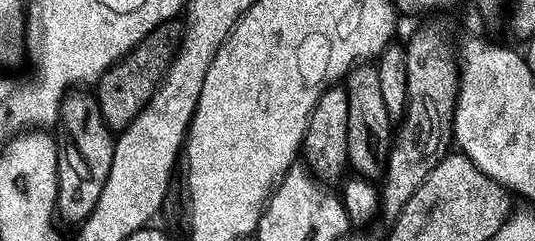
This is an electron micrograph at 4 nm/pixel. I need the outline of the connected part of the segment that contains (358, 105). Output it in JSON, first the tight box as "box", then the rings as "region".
{"box":[346,61,394,180],"region":[[[365,61],[353,67],[346,76],[346,90],[350,101],[350,113],[346,117],[348,167],[363,179],[379,180],[384,174],[388,152],[394,146],[394,120],[386,113],[376,66]]]}

